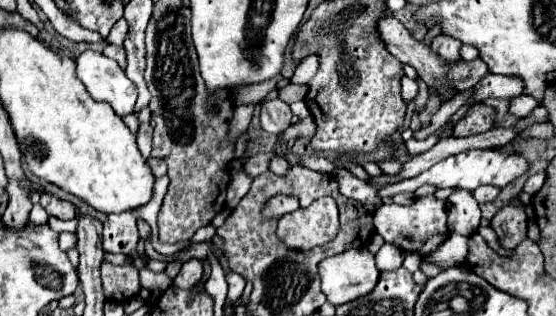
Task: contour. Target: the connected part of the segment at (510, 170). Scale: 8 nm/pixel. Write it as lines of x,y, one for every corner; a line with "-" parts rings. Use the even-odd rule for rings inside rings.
482,149
482,151
466,151
466,153
458,153
458,155
452,155
444,161
444,167
442,167
442,161
436,163
432,169
412,177
412,179
404,179
400,183
392,183
388,187
382,187
378,189
378,197
382,201
394,197
396,193
404,193
404,191
416,191
418,187
422,185
434,185
434,187
462,187
462,189
468,189
468,191
474,191
478,185
498,185
498,187
504,187
508,185
510,181
514,181
518,175
522,175
524,171
528,169
528,161
518,155
518,153
502,153
498,149

